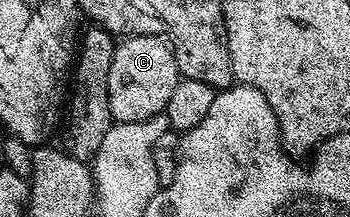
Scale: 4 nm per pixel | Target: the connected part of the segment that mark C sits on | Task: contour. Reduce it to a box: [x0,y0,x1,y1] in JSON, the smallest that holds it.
[108,34,180,122]

